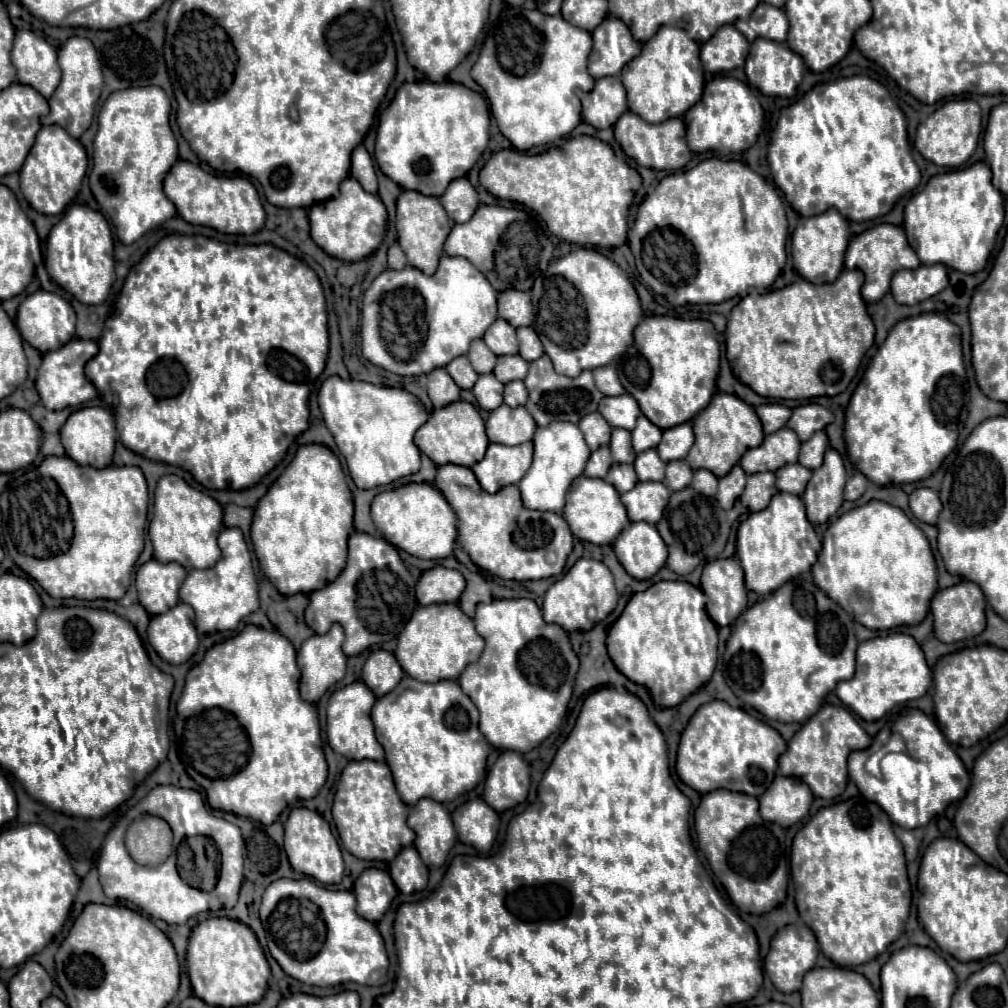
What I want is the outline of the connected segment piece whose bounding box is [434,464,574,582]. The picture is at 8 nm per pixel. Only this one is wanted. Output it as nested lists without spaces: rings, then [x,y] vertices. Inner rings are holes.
[[[438,466],[434,484],[458,516],[458,544],[482,570],[518,582],[550,578],[564,570],[574,538],[562,514],[524,508],[516,486],[506,486],[496,494],[486,494],[474,472],[466,466]]]

